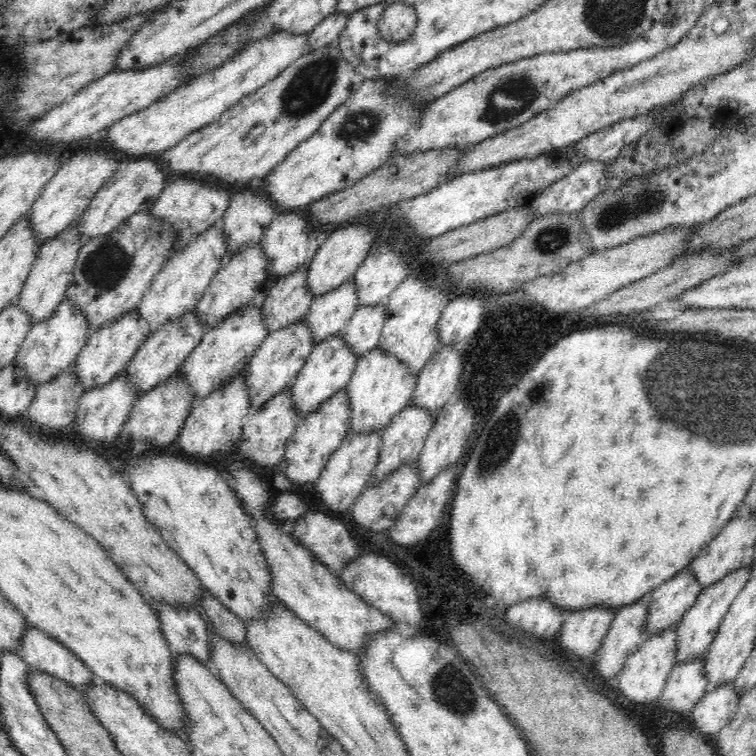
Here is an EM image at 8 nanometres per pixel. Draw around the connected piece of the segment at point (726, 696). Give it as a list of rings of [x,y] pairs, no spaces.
[[[733,682],[707,690],[692,708],[690,720],[693,728],[706,737],[718,734],[724,726],[728,726],[738,708],[739,698],[740,694],[735,691]]]

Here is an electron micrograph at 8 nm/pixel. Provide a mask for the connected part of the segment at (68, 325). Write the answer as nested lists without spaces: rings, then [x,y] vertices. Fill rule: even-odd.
[[[66,298],[47,320],[32,325],[15,357],[16,367],[25,371],[29,381],[36,386],[48,382],[56,374],[75,365],[76,358],[84,349],[91,333],[84,313]]]

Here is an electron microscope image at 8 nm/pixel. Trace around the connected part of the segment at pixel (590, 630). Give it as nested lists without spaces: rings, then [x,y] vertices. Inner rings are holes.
[[[582,608],[565,613],[565,620],[559,630],[559,643],[561,648],[568,650],[574,658],[590,658],[600,648],[604,637],[607,635],[609,625],[614,620],[614,608]]]

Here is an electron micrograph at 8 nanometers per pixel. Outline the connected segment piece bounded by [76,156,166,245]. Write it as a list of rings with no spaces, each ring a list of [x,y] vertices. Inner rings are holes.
[[[148,156],[130,157],[123,161],[122,167],[104,183],[76,222],[79,239],[83,245],[93,238],[111,234],[134,212],[140,212],[140,210],[149,212],[149,208],[160,196],[164,182],[166,182],[166,174],[158,165],[159,163],[153,157]]]

